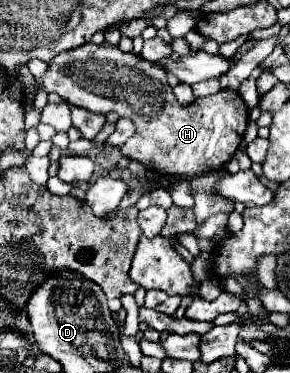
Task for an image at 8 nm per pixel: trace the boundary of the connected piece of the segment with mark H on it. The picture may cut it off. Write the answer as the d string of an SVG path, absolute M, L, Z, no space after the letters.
M87 42L57 54L47 64L43 78L35 80L35 90L39 88L47 94L59 94L71 106L99 114L117 112L119 116L131 118L137 130L129 142L121 146L121 154L163 176L199 176L221 170L237 152L247 128L249 110L235 90L219 90L213 96L197 98L193 104L181 106L163 70L111 44L97 46Z

